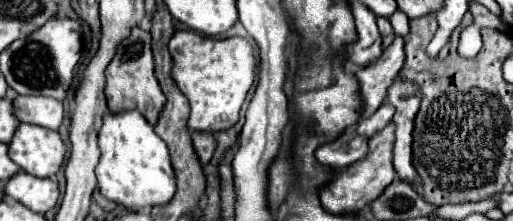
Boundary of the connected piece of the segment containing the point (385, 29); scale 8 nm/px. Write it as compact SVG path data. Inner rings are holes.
M377 18L377 26L379 26L381 38L383 38L383 48L387 48L387 46L393 42L393 38L395 38L393 28L391 28L391 24L389 24L389 18Z

